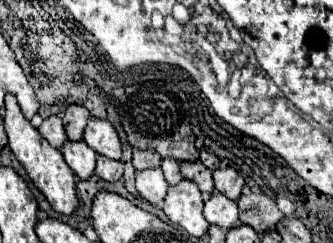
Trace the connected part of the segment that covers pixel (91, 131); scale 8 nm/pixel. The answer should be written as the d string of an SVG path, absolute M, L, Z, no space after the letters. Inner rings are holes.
M91 116L87 126L85 126L83 140L97 154L103 154L103 156L113 158L113 160L121 158L121 142L119 142L119 136L117 136L117 132L109 120L101 120L101 118Z

